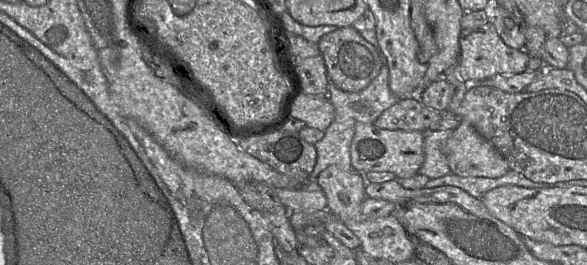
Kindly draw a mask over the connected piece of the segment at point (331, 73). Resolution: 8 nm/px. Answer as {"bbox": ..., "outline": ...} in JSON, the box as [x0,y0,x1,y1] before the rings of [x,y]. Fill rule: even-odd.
{"bbox":[317,26,384,93],"outline":[[[353,26],[340,27],[323,35],[317,46],[323,57],[329,81],[348,93],[365,89],[378,76],[384,64],[384,57],[378,46],[365,40]]]}

